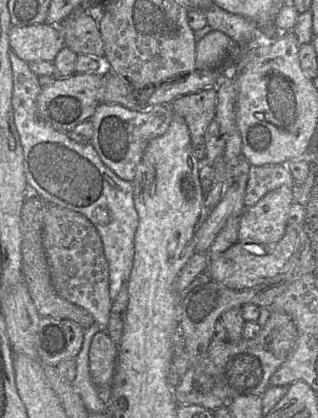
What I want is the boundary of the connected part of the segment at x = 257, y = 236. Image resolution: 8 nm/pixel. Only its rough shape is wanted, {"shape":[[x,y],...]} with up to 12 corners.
{"shape":[[281,186],[246,208],[240,242],[277,244],[288,225],[293,189]]}

